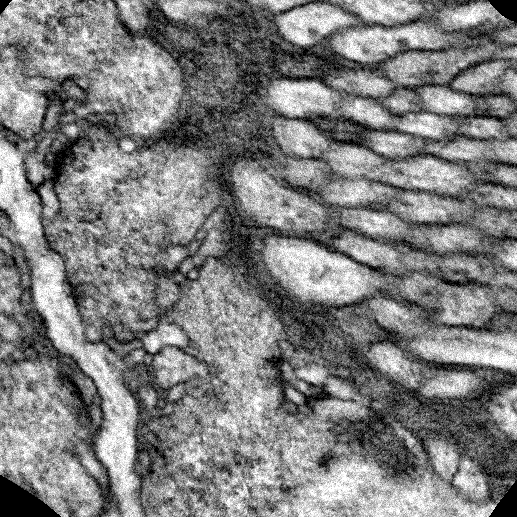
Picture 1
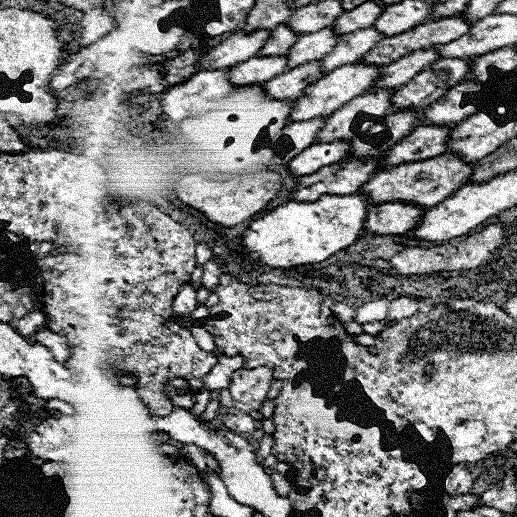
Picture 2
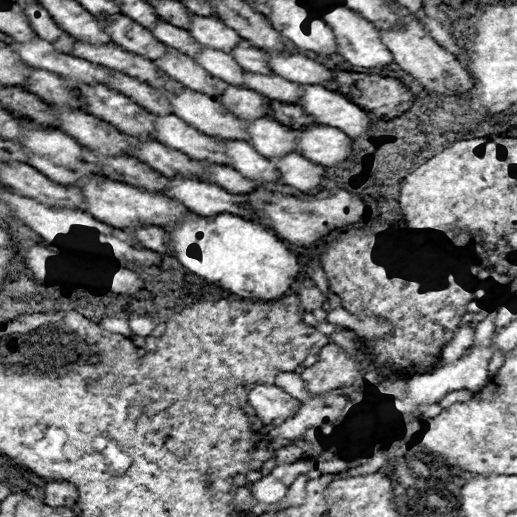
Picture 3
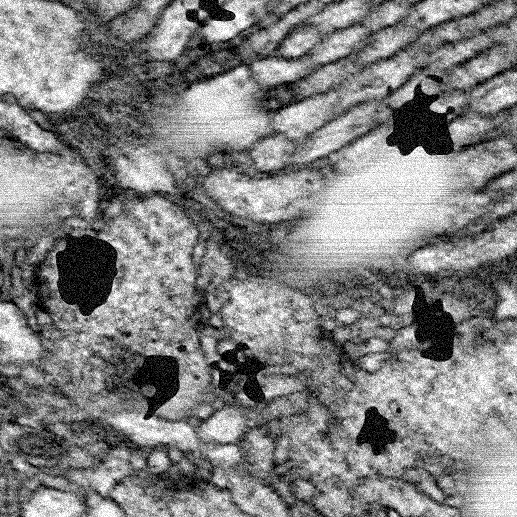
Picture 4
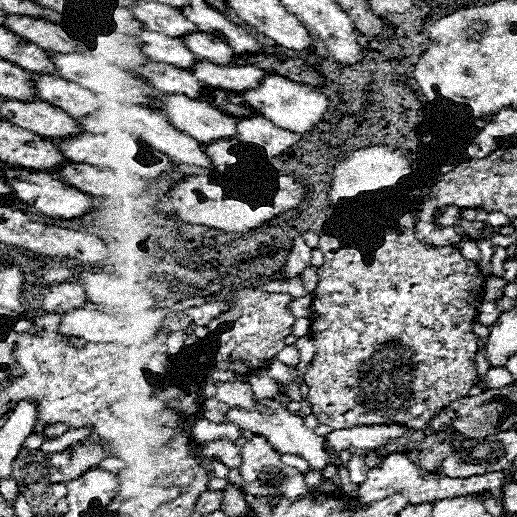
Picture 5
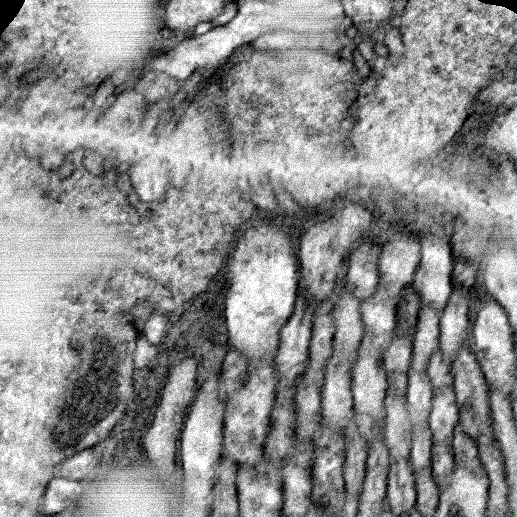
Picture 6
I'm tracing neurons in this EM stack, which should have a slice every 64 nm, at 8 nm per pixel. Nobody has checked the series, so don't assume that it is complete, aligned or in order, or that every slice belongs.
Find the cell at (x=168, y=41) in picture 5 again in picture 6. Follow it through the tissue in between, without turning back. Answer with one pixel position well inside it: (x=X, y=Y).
(x=418, y=391)

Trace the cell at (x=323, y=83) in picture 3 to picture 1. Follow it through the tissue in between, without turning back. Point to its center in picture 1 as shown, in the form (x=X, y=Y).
(x=361, y=82)

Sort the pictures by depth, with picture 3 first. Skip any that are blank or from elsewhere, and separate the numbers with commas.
3, 6, 2, 1, 4, 5

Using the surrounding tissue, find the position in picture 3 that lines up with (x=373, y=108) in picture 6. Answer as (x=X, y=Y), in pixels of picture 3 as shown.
(x=448, y=223)

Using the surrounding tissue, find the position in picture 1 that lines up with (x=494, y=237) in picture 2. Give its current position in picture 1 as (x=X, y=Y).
(x=457, y=384)

